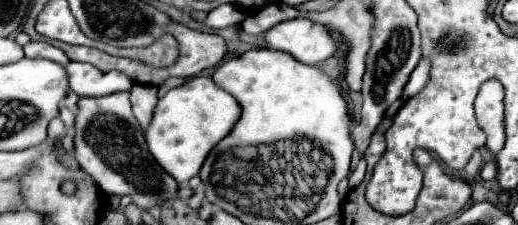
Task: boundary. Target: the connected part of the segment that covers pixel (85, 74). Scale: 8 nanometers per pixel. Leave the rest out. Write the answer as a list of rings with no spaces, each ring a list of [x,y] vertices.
[[[68,62],[66,66],[68,84],[78,96],[106,96],[120,90],[130,90],[132,80],[118,72],[100,72],[96,66],[82,64],[82,62]]]

